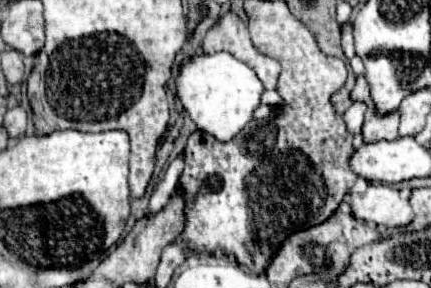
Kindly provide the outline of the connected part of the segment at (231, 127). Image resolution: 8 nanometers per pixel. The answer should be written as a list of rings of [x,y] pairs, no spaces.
[[[227,52],[195,54],[185,58],[179,66],[175,88],[177,98],[197,128],[213,134],[221,142],[231,140],[243,130],[243,126],[253,118],[253,110],[259,106],[259,96],[263,92],[263,84],[257,74]]]

